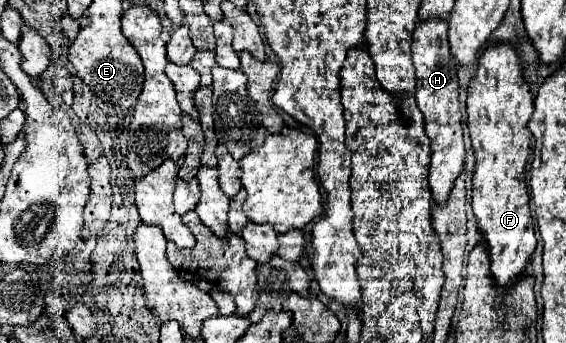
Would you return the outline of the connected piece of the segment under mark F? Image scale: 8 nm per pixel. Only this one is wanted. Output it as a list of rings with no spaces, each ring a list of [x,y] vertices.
[[[508,43],[488,47],[480,59],[474,77],[468,83],[468,131],[476,155],[472,179],[472,207],[478,227],[488,243],[492,275],[498,285],[510,285],[530,263],[536,249],[534,221],[526,187],[526,163],[530,159],[534,137],[528,129],[534,111],[534,97],[522,75],[522,63]]]

